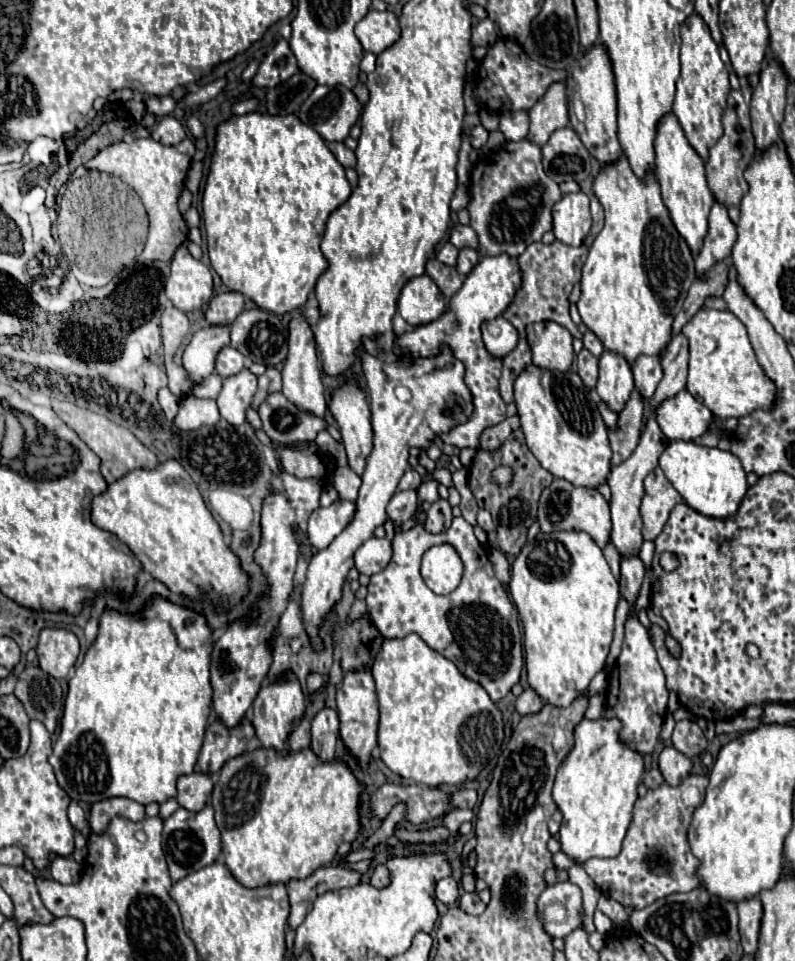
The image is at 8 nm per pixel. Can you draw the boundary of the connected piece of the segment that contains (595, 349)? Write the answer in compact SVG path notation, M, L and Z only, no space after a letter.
M586 331L584 337L582 337L582 341L584 341L584 347L586 347L594 357L600 357L600 355L602 355L602 351L604 351L602 341L600 341L592 331Z

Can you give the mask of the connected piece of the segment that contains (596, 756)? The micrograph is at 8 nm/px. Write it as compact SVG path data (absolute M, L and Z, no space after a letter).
M616 717L600 719L582 719L574 729L574 747L562 759L556 783L552 789L552 799L564 815L560 827L560 845L566 855L576 863L584 863L590 857L616 857L620 853L622 839L632 821L632 807L638 799L638 785L644 775L644 757L636 753L628 743L620 741L620 721Z

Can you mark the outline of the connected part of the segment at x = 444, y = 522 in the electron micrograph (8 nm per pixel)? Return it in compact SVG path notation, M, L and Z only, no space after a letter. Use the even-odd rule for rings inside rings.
M438 499L432 503L432 507L428 509L428 519L426 519L426 529L432 533L440 533L446 531L450 525L450 517L452 517L452 507L448 503L448 499Z

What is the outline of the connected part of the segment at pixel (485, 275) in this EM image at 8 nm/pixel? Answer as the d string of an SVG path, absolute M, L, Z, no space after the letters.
M496 255L496 257L482 257L482 261L468 273L464 285L458 293L454 293L448 301L448 309L438 319L418 325L412 331L406 331L396 337L396 345L402 351L402 357L406 359L420 359L420 357L436 357L440 353L440 347L446 345L452 355L464 363L466 367L466 385L472 393L474 413L464 425L456 425L456 429L450 429L448 433L442 433L436 437L442 443L450 443L456 447L472 447L478 449L478 437L486 427L498 425L506 419L506 405L498 393L498 379L502 375L502 359L492 357L488 349L484 347L480 325L486 319L494 319L504 313L504 309L510 305L510 301L516 295L516 289L520 287L520 267L514 259L508 255Z

